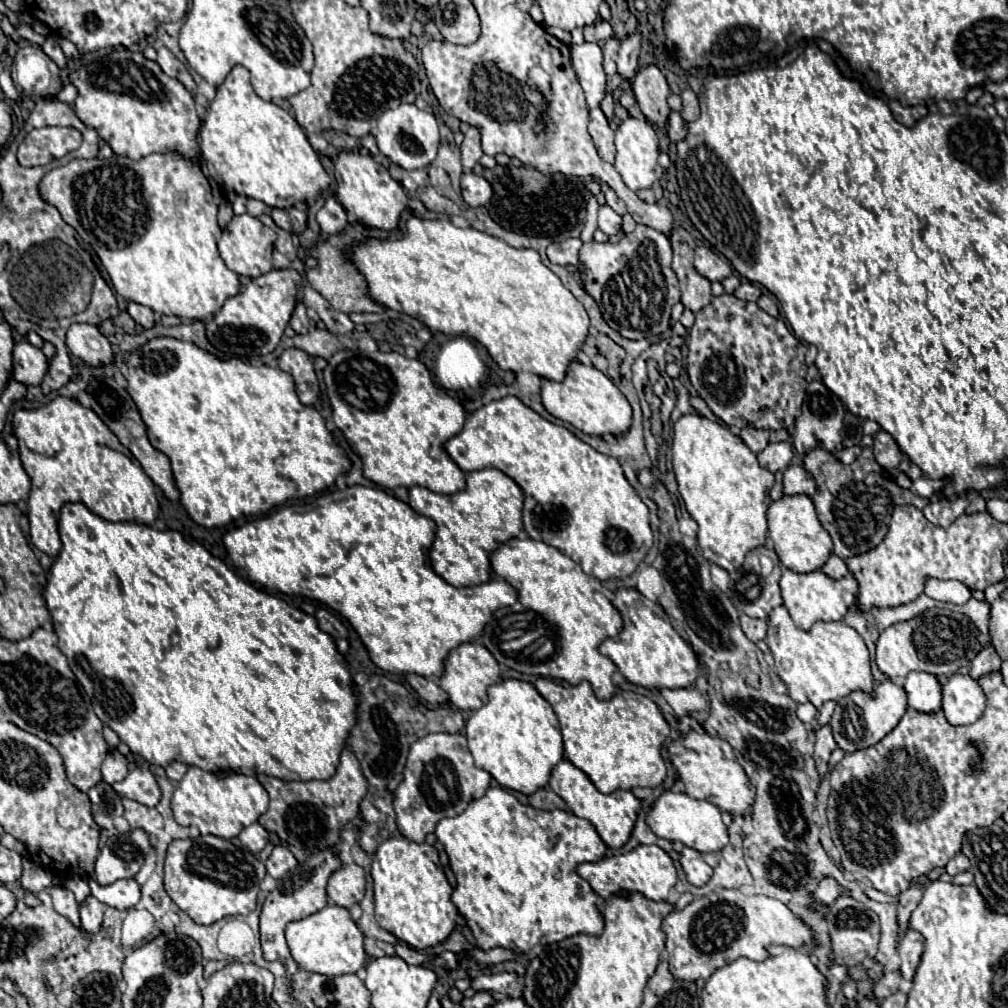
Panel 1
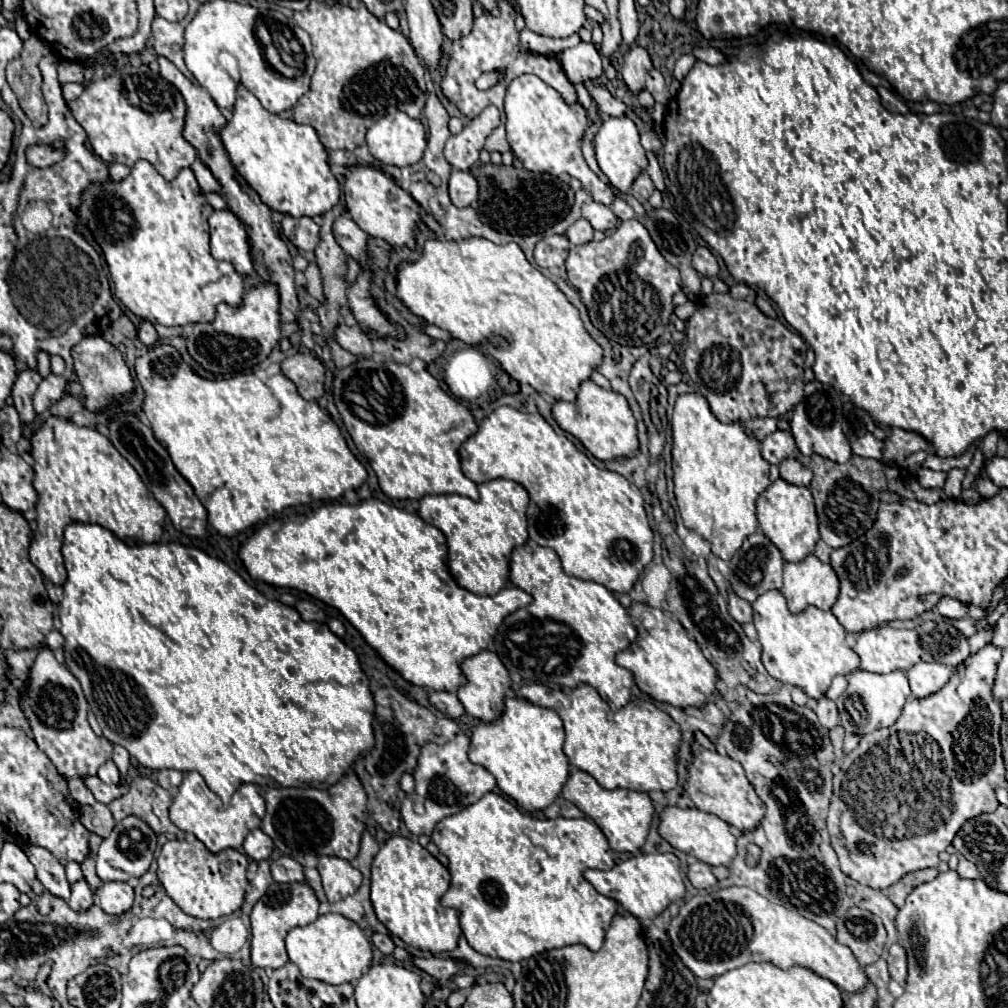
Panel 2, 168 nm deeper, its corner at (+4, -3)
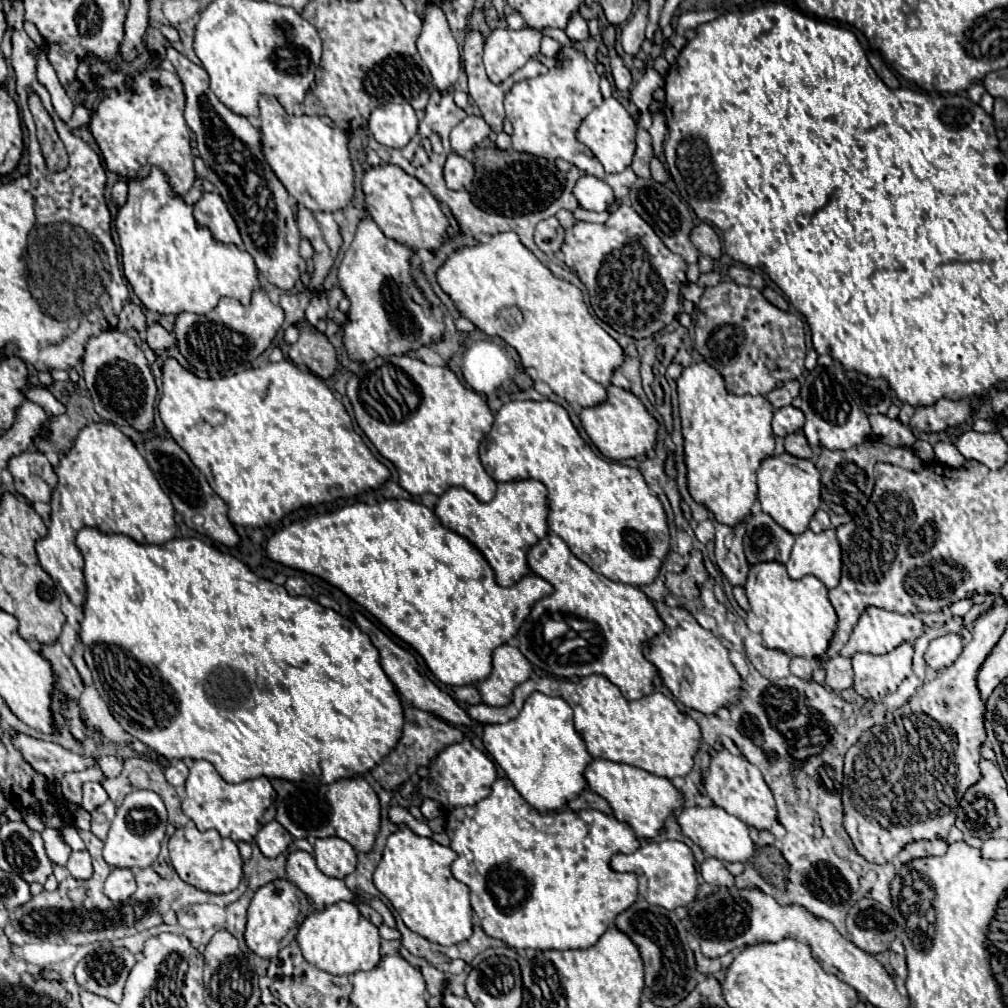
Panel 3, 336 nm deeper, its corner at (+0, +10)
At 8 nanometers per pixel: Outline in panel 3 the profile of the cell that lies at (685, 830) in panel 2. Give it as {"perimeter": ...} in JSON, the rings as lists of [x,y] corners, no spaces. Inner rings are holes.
{"perimeter":[[[699,805],[683,807],[681,811],[677,811],[677,823],[679,823],[681,833],[685,837],[689,837],[707,855],[711,855],[719,861],[741,861],[741,863],[745,863],[755,853],[747,825],[741,819],[737,819],[735,815],[729,815],[721,807],[715,807],[715,805],[711,805],[711,807],[699,807]]]}

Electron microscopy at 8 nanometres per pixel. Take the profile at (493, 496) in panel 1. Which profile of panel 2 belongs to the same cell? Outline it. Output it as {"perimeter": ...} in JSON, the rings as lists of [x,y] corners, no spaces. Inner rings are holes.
{"perimeter":[[[491,480],[479,486],[479,502],[459,494],[425,496],[419,502],[419,516],[439,528],[447,538],[449,570],[459,586],[481,594],[495,596],[509,584],[509,560],[515,546],[527,542],[527,490],[513,480]]]}

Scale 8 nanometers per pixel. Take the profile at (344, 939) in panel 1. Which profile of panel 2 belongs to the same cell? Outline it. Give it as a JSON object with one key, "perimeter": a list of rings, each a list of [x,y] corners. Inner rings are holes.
{"perimeter":[[[329,912],[303,928],[293,928],[287,934],[289,960],[301,970],[305,978],[317,978],[327,984],[353,982],[363,976],[363,970],[371,966],[373,952],[365,932],[349,918]]]}

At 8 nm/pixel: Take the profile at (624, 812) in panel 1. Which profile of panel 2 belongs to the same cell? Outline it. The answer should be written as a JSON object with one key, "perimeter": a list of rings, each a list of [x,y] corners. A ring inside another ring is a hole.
{"perimeter":[[[573,770],[569,780],[563,786],[561,792],[569,802],[573,802],[579,810],[583,810],[607,836],[609,846],[615,852],[639,852],[645,844],[645,838],[651,828],[655,804],[649,798],[647,792],[637,792],[637,790],[625,790],[625,788],[615,788],[607,790],[603,788],[591,774],[583,770]]]}

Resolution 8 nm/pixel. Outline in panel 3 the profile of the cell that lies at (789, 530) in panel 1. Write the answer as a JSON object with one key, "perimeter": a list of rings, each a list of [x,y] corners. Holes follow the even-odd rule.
{"perimeter":[[[789,453],[773,455],[765,459],[757,471],[757,485],[759,485],[759,503],[761,509],[771,515],[783,529],[787,529],[793,535],[801,535],[813,517],[813,513],[819,509],[819,471],[813,465],[813,461],[793,457]]]}

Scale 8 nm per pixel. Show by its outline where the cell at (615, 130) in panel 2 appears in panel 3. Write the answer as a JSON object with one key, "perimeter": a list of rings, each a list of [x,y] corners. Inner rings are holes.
{"perimeter":[[[611,97],[605,99],[597,109],[593,109],[593,113],[589,113],[583,119],[583,123],[577,129],[577,139],[593,151],[593,155],[603,163],[607,173],[621,173],[633,161],[635,133],[637,133],[635,119],[615,97]]]}

